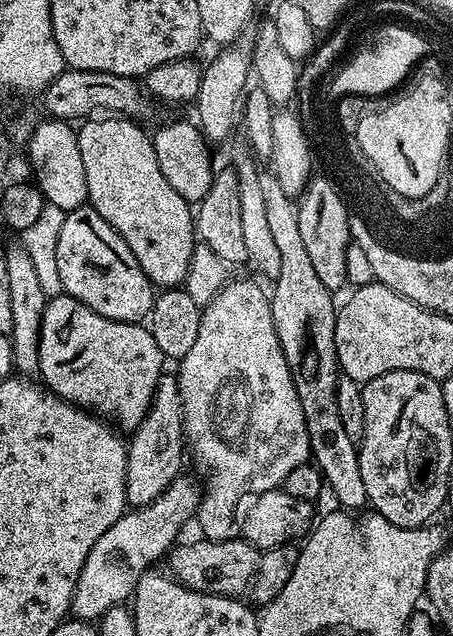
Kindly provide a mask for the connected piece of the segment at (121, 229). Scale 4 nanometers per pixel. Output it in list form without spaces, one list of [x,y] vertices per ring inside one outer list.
[[[111,114],[106,118],[87,118],[78,125],[77,135],[81,146],[81,163],[85,166],[85,186],[87,187],[87,204],[121,238],[125,238],[125,246],[133,250],[141,270],[150,278],[151,283],[160,289],[174,289],[182,285],[189,270],[190,256],[197,241],[193,208],[188,200],[181,198],[165,174],[161,174],[161,165],[157,163],[157,150],[153,150],[153,142],[149,132],[131,118],[120,118]]]

